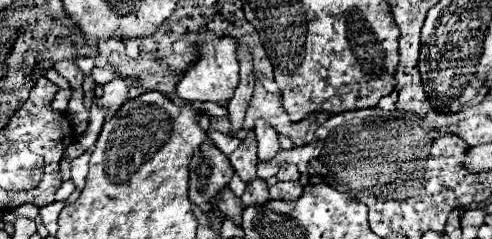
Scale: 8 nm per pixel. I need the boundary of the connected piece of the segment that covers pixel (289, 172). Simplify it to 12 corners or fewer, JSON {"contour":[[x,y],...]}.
{"contour":[[284,163],[276,173],[278,181],[298,181],[300,171]]}

